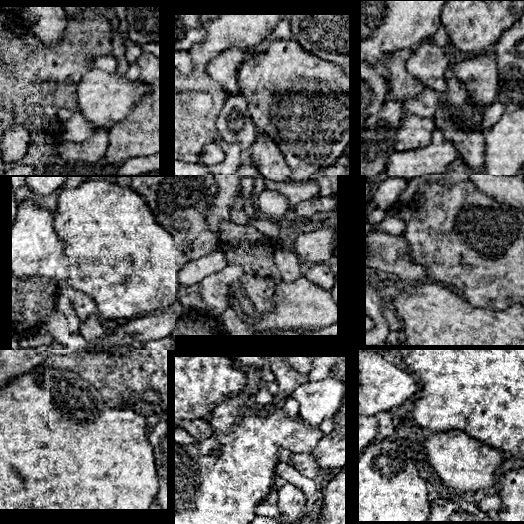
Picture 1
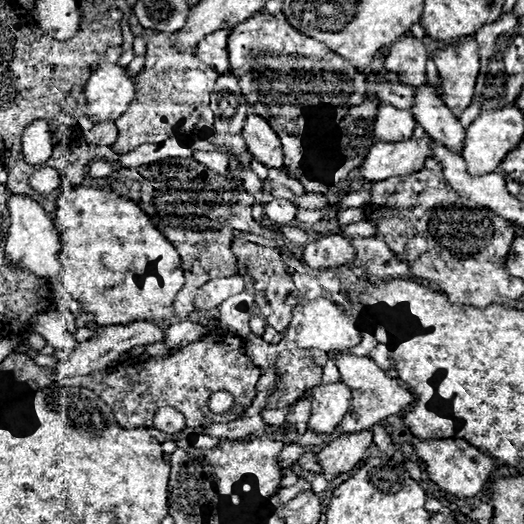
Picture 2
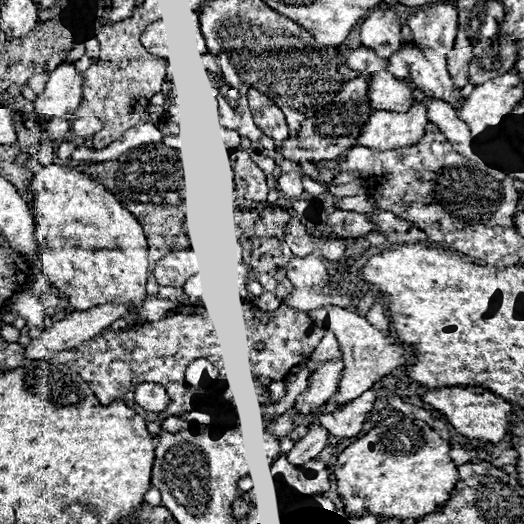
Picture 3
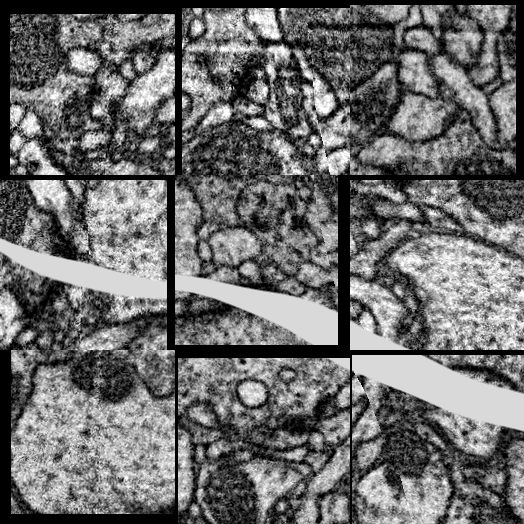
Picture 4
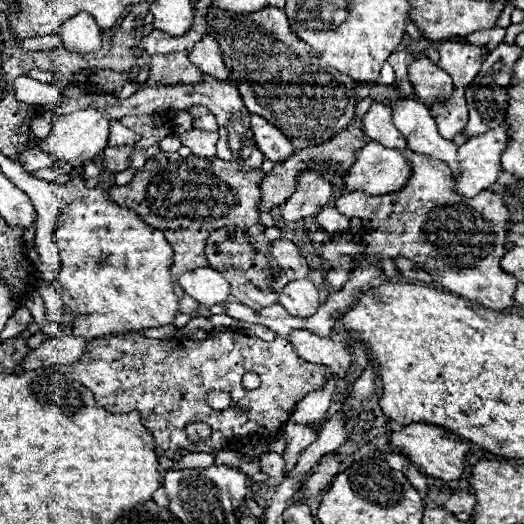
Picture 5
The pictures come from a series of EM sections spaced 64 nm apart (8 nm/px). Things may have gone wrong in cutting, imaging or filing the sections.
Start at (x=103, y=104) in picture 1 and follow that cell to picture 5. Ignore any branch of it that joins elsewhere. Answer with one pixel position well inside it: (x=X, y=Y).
(x=80, y=137)

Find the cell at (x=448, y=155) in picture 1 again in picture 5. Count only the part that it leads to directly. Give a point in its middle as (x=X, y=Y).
(x=378, y=170)

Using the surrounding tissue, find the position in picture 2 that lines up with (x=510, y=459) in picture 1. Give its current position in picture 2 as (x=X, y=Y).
(x=508, y=469)

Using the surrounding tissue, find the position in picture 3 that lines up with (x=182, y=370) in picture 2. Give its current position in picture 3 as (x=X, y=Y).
(x=158, y=345)

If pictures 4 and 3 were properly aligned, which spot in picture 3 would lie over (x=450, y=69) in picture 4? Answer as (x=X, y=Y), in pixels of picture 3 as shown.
(x=416, y=84)

